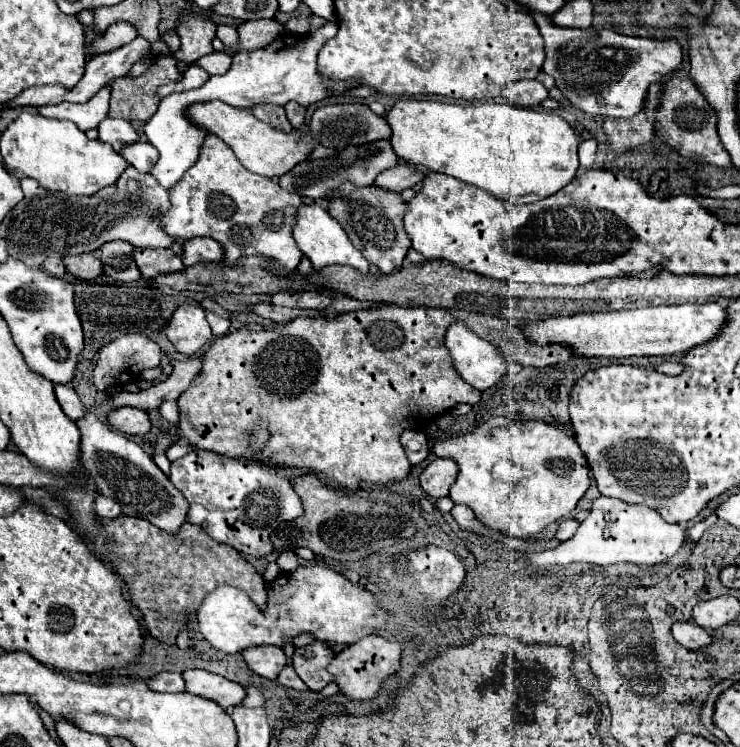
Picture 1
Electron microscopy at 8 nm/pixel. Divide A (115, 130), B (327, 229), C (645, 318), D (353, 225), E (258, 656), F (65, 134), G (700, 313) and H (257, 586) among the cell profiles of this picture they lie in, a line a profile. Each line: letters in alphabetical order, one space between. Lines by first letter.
A
B
C G
D
E
F
H

